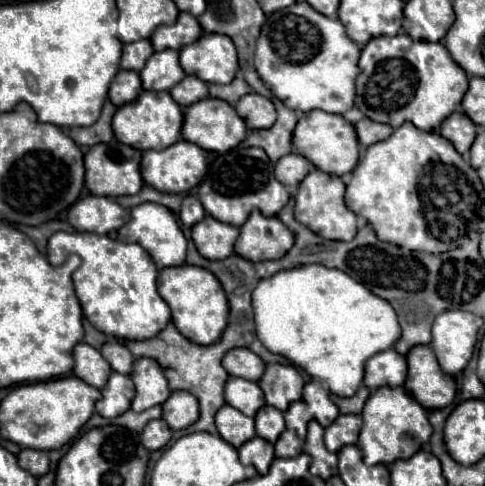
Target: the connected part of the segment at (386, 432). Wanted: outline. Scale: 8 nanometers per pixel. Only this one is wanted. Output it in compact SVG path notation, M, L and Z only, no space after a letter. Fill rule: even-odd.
M381 387L375 389L363 407L363 429L359 433L357 447L363 453L363 463L367 467L377 463L393 463L397 459L409 459L417 453L431 437L431 423L427 411L413 401L413 397L403 387Z

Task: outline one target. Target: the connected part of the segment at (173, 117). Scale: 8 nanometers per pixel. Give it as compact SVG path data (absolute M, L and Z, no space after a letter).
M143 91L139 93L137 101L133 103L125 103L117 109L111 127L113 133L117 137L117 141L121 141L123 145L135 147L139 151L147 151L147 149L167 149L169 145L177 143L181 137L181 123L183 123L183 111L181 107L169 97L167 91Z

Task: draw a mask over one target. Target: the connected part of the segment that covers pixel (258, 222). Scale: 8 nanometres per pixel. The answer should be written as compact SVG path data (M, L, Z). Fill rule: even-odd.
M253 211L241 227L235 253L247 261L261 263L281 259L293 247L293 233L279 217L263 217Z

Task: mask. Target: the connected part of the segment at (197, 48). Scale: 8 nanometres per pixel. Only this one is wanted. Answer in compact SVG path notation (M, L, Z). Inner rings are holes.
M203 33L195 43L185 45L179 51L179 63L187 75L195 75L205 83L231 83L239 69L233 41L227 35L219 35L219 33Z

